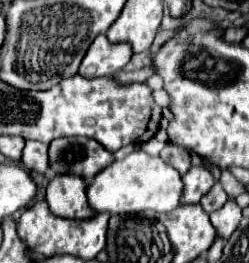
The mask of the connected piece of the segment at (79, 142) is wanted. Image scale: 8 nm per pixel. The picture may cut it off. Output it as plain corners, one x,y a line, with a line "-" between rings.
80,136
56,138
48,146
48,166
52,174
74,174
86,182
90,182
112,160
112,154
104,146

